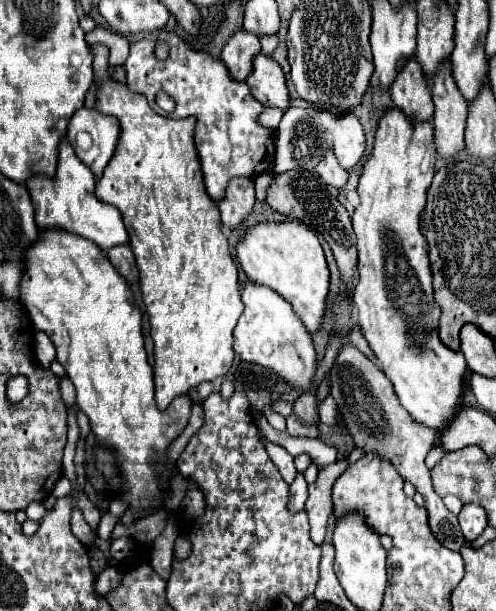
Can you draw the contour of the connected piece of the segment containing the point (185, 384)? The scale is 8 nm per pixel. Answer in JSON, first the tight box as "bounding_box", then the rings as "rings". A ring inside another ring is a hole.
{"bounding_box":[91,45,243,409],"rings":[[[91,45],[91,51],[97,95],[95,109],[115,117],[121,127],[115,153],[95,185],[95,195],[99,201],[115,205],[121,211],[129,233],[129,245],[141,273],[141,293],[151,321],[151,337],[155,341],[155,397],[157,405],[165,409],[175,395],[187,393],[203,381],[213,381],[231,369],[235,357],[233,327],[243,313],[237,265],[231,257],[229,241],[221,231],[217,203],[207,195],[203,185],[201,161],[193,139],[195,117],[167,119],[157,115],[145,95],[133,93],[125,83],[111,79],[107,63],[109,49],[105,45]]]}

